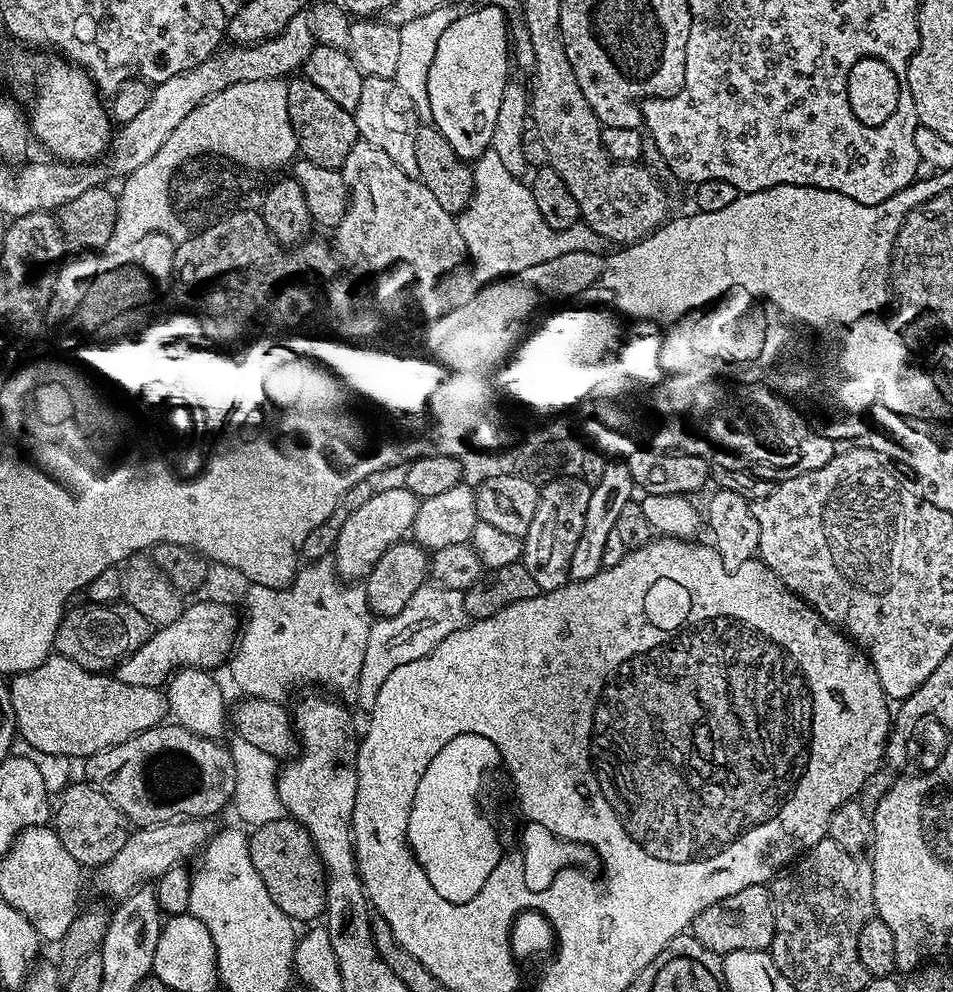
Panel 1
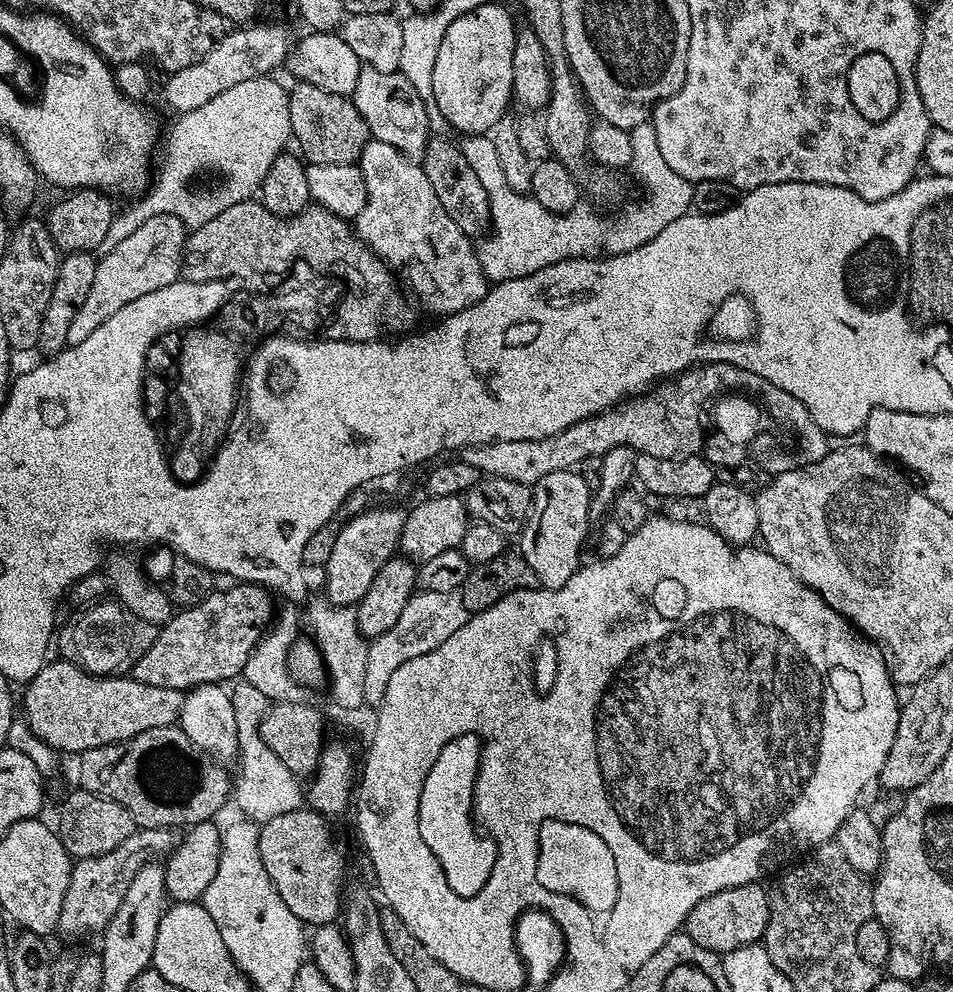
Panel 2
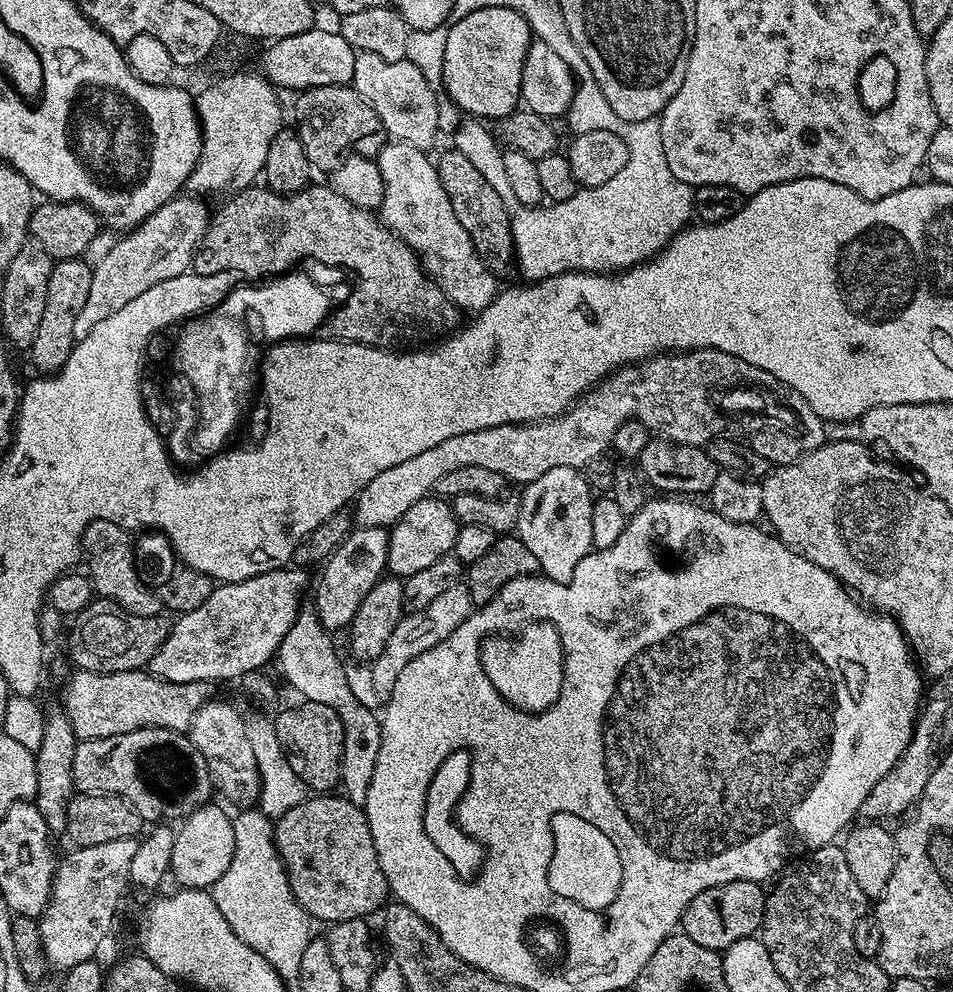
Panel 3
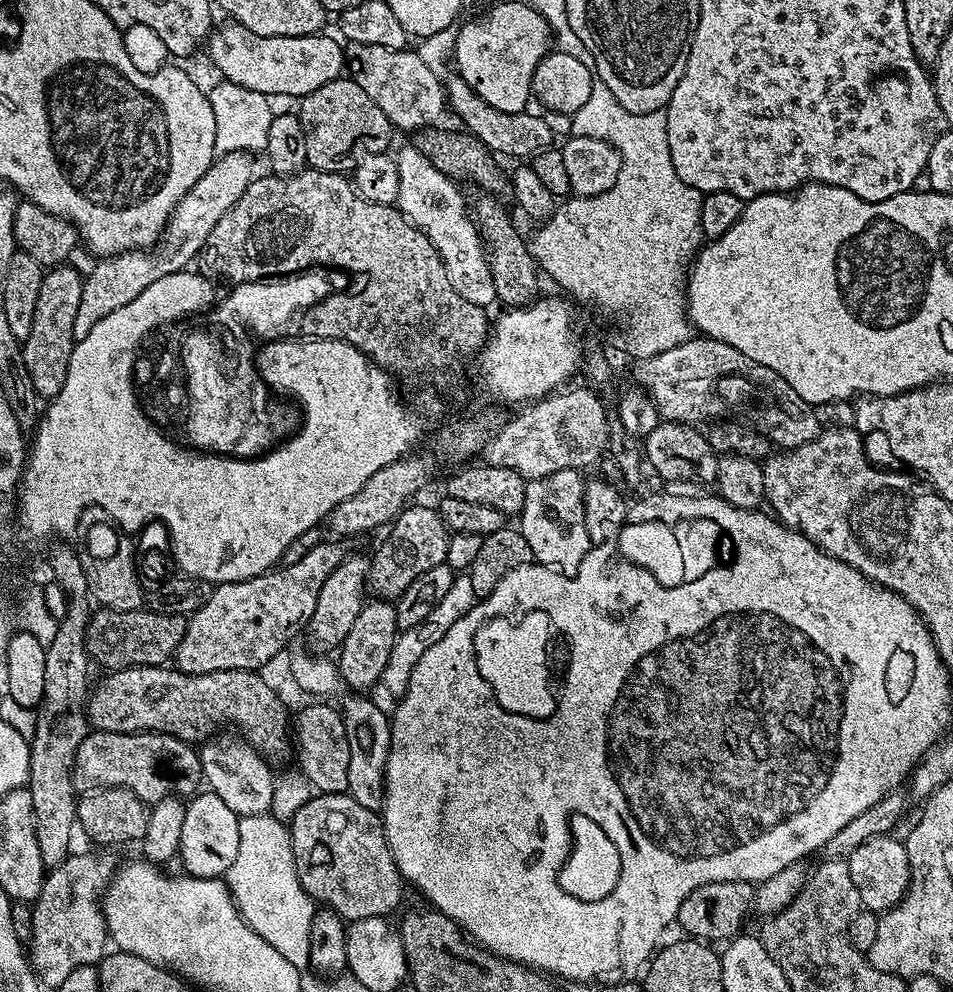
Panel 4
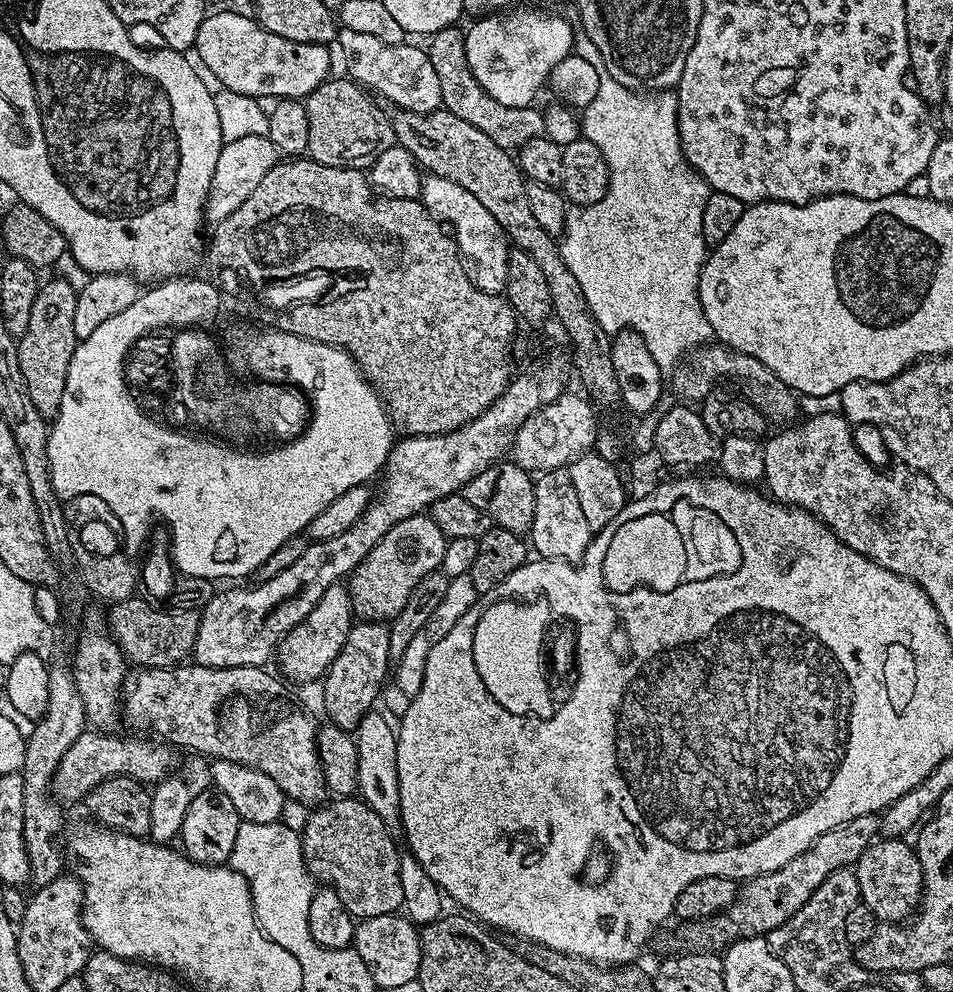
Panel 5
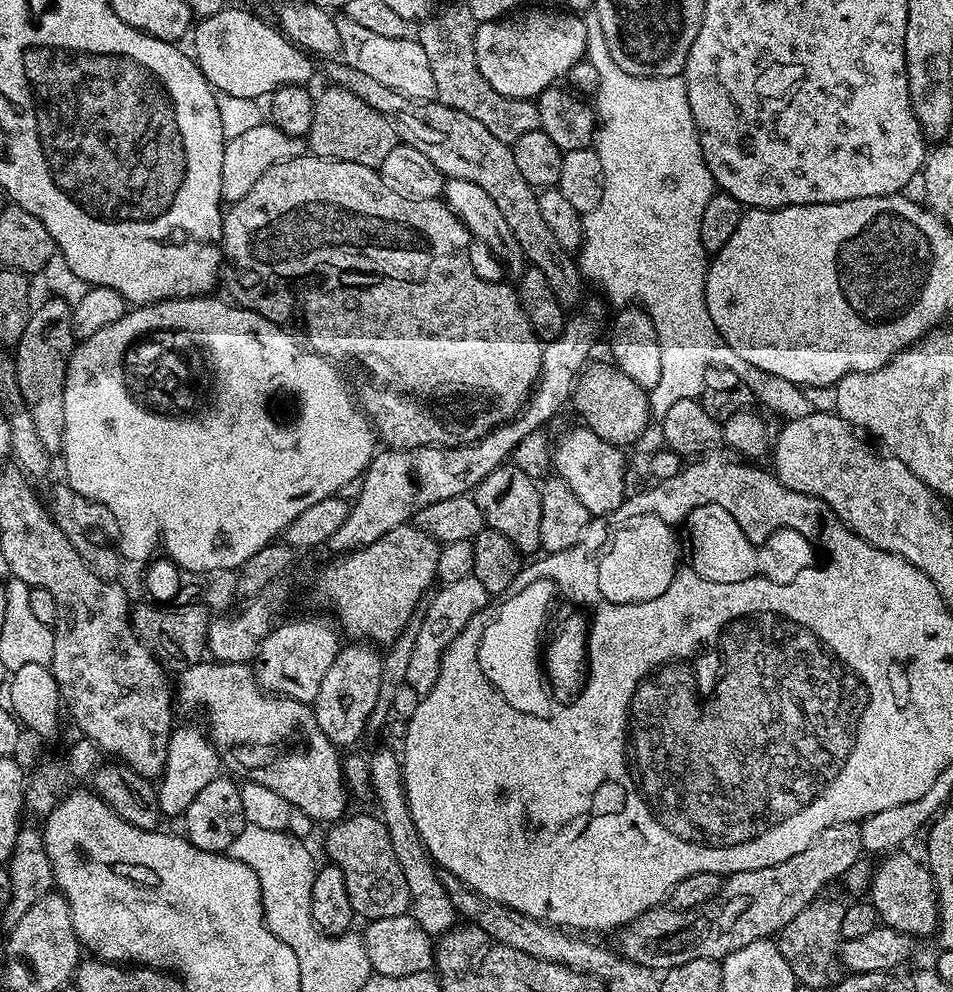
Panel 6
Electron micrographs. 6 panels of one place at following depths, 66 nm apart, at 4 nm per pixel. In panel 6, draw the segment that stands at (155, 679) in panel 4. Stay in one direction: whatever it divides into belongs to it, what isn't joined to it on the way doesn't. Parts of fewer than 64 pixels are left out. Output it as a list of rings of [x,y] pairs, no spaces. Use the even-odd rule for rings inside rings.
[[[201,662],[187,665],[183,671],[180,676],[180,692],[178,688],[179,703],[181,700],[188,708],[204,704],[204,712],[208,715],[208,738],[225,769],[233,768],[251,783],[267,786],[269,790],[274,790],[274,794],[282,794],[282,798],[290,802],[293,810],[306,814],[313,822],[344,819],[349,811],[350,793],[344,782],[342,756],[336,753],[339,752],[337,745],[332,744],[326,734],[322,734],[322,726],[318,726],[316,713],[309,705],[300,700],[292,700],[289,696],[265,692],[255,671],[248,664]]]

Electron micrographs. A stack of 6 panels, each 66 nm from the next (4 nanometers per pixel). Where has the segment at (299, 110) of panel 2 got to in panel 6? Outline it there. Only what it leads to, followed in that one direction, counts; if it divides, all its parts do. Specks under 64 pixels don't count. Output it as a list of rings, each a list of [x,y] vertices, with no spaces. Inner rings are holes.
[[[328,86],[321,96],[315,97],[310,130],[306,137],[311,155],[327,160],[358,162],[362,166],[379,169],[386,154],[389,154],[397,143],[394,126],[377,110],[362,102],[358,94],[350,94],[350,90],[345,88]]]

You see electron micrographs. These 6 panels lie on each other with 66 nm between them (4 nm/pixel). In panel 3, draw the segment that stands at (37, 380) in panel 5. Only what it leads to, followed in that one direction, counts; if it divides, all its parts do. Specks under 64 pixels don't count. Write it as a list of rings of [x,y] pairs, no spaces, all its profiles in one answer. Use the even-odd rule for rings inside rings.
[[[83,258],[58,260],[53,263],[52,273],[46,290],[46,308],[42,310],[42,322],[38,325],[38,334],[34,338],[30,355],[32,364],[40,374],[55,374],[65,364],[72,353],[74,322],[90,294],[90,278],[93,265]]]

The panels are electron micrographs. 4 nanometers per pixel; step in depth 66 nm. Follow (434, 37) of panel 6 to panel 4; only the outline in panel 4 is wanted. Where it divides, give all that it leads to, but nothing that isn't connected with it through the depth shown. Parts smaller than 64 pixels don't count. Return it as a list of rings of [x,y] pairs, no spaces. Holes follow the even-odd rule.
[[[452,74],[443,81],[444,94],[446,97],[447,107],[453,112],[462,123],[463,127],[469,133],[475,136],[495,154],[497,157],[502,156],[525,156],[531,158],[538,152],[543,152],[545,148],[553,147],[552,128],[540,116],[535,116],[532,110],[522,112],[503,112],[494,110],[458,74]]]

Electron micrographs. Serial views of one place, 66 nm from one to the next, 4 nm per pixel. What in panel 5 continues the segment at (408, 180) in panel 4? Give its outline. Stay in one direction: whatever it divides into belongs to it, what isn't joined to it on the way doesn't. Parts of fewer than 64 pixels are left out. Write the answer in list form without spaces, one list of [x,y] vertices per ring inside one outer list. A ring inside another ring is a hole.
[[[431,174],[423,177],[419,199],[430,215],[435,216],[450,229],[461,257],[470,265],[470,275],[476,287],[495,296],[501,295],[508,277],[510,244],[494,214],[482,206],[478,197],[463,189],[458,183]]]

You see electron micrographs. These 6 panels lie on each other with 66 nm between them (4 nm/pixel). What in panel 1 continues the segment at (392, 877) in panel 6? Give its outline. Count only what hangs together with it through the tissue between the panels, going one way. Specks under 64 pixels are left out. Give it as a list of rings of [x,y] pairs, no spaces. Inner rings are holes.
[[[285,818],[278,822],[266,822],[266,826],[252,828],[248,838],[248,849],[250,850],[250,862],[254,862],[254,870],[258,870],[258,874],[262,878],[262,882],[266,886],[266,890],[270,890],[270,898],[274,898],[274,902],[278,906],[278,910],[285,912],[294,922],[300,922],[300,920],[312,920],[308,922],[316,922],[319,921],[316,919],[321,919],[321,917],[324,916],[324,867],[318,858],[316,847],[310,838],[310,834],[298,823],[298,821],[291,818]]]

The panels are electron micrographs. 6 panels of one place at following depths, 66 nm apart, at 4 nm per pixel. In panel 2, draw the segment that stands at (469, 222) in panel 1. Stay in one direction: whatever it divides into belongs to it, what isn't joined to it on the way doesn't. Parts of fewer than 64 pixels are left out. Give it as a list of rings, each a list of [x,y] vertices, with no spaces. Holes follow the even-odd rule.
[[[652,123],[640,124],[631,129],[634,142],[634,158],[630,172],[640,179],[644,187],[644,204],[632,204],[625,212],[620,212],[611,220],[608,216],[599,216],[592,208],[577,206],[568,212],[546,210],[531,195],[515,192],[502,174],[498,162],[498,150],[488,134],[468,134],[459,141],[466,162],[478,174],[490,202],[492,222],[490,231],[479,241],[478,255],[480,269],[489,281],[513,280],[526,274],[534,274],[554,262],[578,260],[581,258],[599,258],[617,256],[638,246],[646,246],[654,234],[666,230],[674,218],[689,215],[692,208],[693,181],[682,178],[670,170],[662,150],[658,150],[658,134],[654,134]]]

